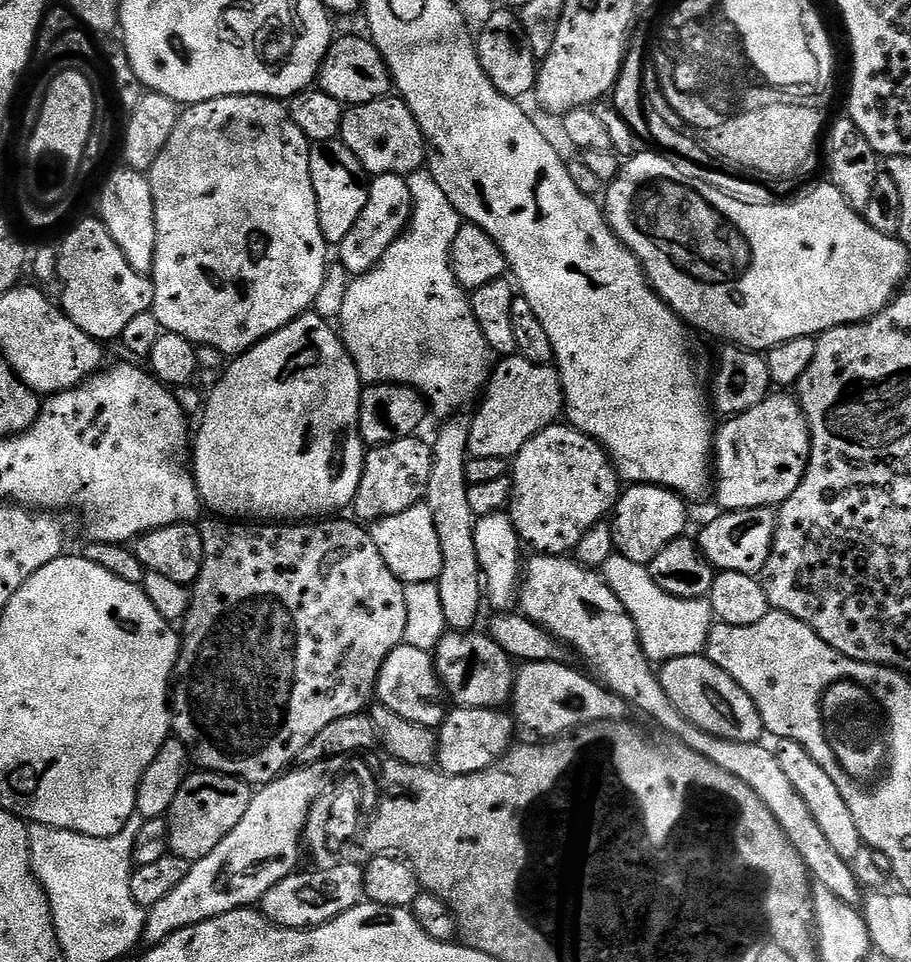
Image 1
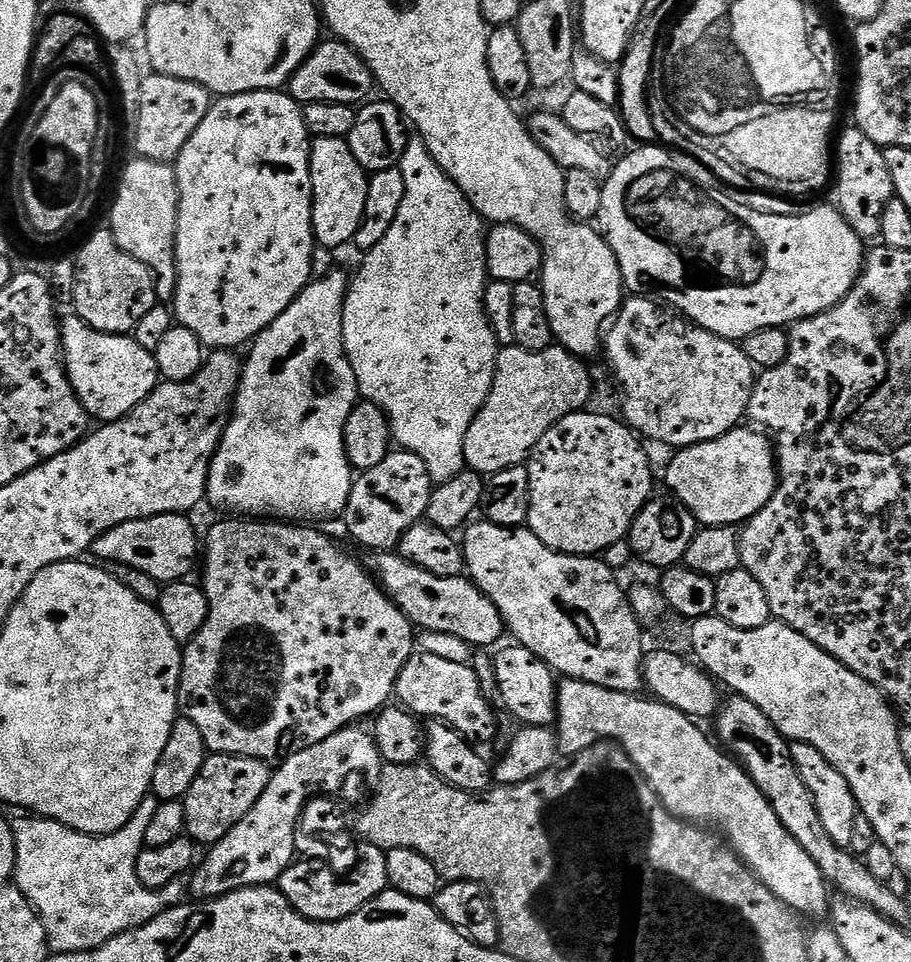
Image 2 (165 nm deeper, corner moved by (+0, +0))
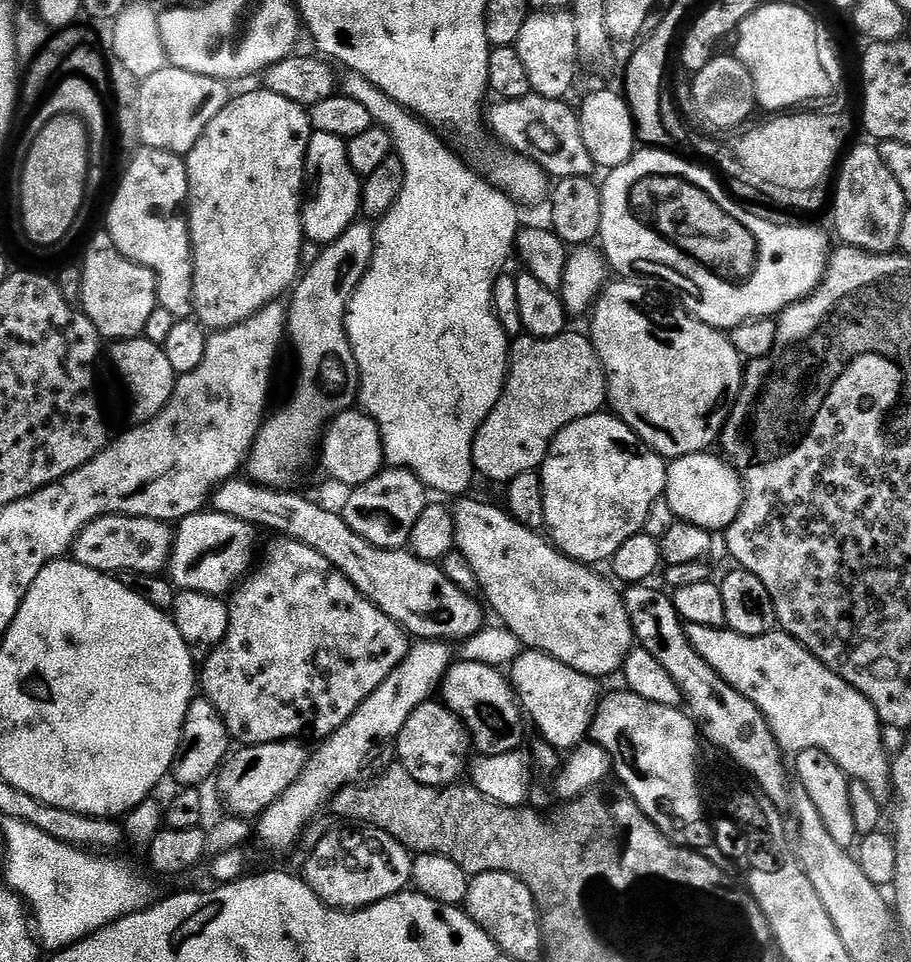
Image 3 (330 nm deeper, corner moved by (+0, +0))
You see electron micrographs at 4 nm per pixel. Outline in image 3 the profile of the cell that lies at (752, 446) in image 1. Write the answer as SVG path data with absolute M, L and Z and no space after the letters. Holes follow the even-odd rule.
M702 451L686 457L678 457L668 464L668 477L662 497L663 503L673 512L677 521L693 524L716 534L727 529L740 509L742 489L739 477L719 458L711 456L711 451Z

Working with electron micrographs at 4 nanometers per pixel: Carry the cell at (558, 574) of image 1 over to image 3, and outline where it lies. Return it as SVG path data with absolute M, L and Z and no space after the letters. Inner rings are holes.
M460 498L455 501L456 504L451 506L450 515L452 525L456 528L455 551L464 557L464 561L470 566L470 570L474 570L476 582L479 591L484 591L484 596L488 599L487 607L496 611L496 616L503 627L509 628L521 642L525 649L545 652L550 654L550 658L558 658L558 662L566 662L566 666L570 666L574 671L581 672L583 676L593 678L601 678L600 676L608 676L611 672L619 671L622 661L634 647L634 637L632 635L632 627L624 614L624 601L618 592L615 592L606 581L600 576L595 576L593 569L587 564L580 564L576 560L570 559L569 556L559 552L539 531L522 526L517 520L512 519L503 507L495 508L492 504L483 504L480 500L468 500L469 498Z

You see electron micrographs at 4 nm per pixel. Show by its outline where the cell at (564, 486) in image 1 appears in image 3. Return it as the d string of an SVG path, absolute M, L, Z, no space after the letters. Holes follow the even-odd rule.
M603 411L563 428L552 439L539 474L546 506L544 528L551 543L570 559L580 564L597 566L603 560L604 563L611 561L627 539L645 531L644 523L647 522L652 507L661 503L668 477L668 464L663 456L645 446L636 437L634 430L621 422L619 416Z

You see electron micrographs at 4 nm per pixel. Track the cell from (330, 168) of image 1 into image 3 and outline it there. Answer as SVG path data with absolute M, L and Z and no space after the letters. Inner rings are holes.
M313 131L306 158L304 159L304 187L306 191L302 196L302 207L300 210L300 224L304 227L305 241L316 243L316 246L327 246L333 244L341 234L357 223L361 215L360 210L360 185L361 177L357 176L348 162L348 145L342 138L334 134L322 134Z

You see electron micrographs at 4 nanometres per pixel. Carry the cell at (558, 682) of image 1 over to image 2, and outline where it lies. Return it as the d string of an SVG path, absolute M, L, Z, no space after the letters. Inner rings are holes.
M561 679L556 689L554 725L559 755L564 758L577 756L602 740L620 745L634 766L638 766L666 811L697 826L717 824L723 839L744 861L748 871L768 887L785 908L796 914L804 911L827 913L829 885L822 870L818 870L814 858L802 850L786 826L778 822L774 806L770 806L747 772L723 747L712 745L704 737L693 717L655 698L643 700L642 697L631 692L606 690L590 682Z

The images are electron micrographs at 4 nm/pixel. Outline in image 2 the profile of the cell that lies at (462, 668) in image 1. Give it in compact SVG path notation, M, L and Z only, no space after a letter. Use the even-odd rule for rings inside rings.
M509 644L504 652L497 654L494 660L494 678L496 692L504 703L504 708L519 723L530 727L549 727L556 723L557 673L551 666L542 662L530 650L517 644Z

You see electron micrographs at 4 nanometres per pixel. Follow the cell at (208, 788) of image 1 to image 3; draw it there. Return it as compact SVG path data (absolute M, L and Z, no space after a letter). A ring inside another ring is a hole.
M294 739L237 747L221 764L214 780L221 802L228 807L227 811L233 816L256 818L278 797L286 794L308 764L310 748L304 744L307 743Z

